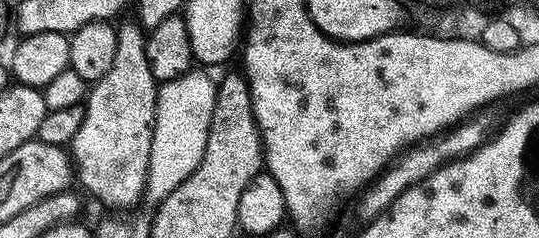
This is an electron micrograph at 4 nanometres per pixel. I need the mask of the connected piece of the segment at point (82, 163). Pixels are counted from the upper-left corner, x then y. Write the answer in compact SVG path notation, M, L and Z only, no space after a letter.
M133 20L120 23L115 34L117 51L112 67L90 87L69 153L77 182L105 207L127 210L146 195L159 84L145 56L146 35L141 25Z

